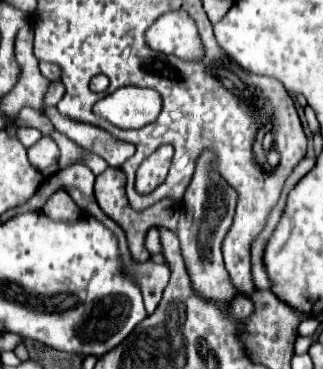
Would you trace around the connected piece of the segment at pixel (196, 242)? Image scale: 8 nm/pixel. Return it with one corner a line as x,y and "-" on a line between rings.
204,150
196,160
196,172
184,192
178,238
182,244
182,254
194,290
200,292
204,298
214,298
220,300
222,304
238,294
236,288
230,284
228,272
222,262
222,240
228,228
232,226
236,202
238,202
236,190
228,186
228,182
220,174
216,174
216,154
212,150

